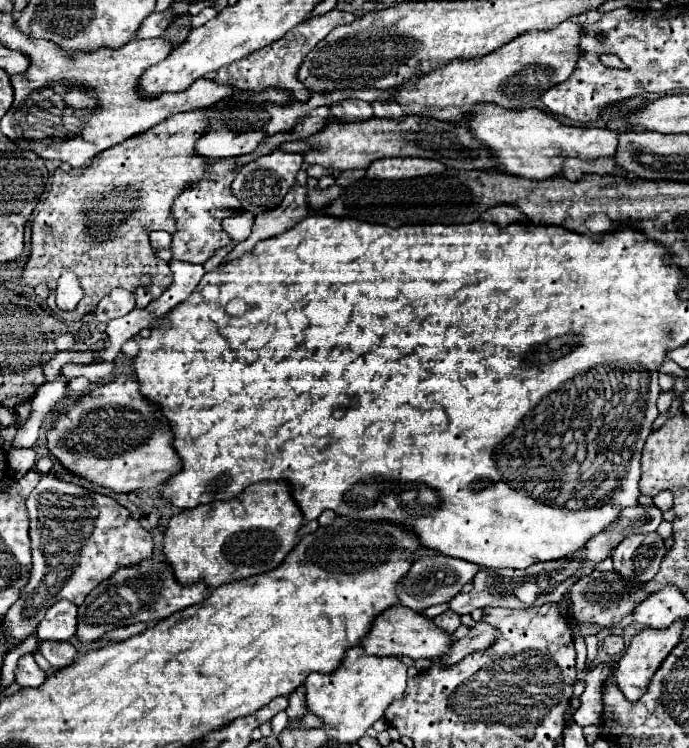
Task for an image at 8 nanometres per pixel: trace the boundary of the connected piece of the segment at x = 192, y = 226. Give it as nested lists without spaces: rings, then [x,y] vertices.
[[[222,159],[216,163],[210,163],[206,167],[206,173],[200,181],[188,185],[174,201],[174,215],[176,215],[176,227],[178,231],[172,235],[170,251],[172,259],[176,261],[188,261],[188,263],[204,263],[214,255],[216,249],[226,247],[232,239],[222,229],[222,219],[232,215],[234,205],[240,201],[232,195],[230,183],[236,177],[236,161],[234,159]]]

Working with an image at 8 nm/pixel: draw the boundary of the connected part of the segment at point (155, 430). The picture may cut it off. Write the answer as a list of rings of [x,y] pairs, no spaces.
[[[118,375],[114,381],[94,387],[76,403],[66,405],[56,425],[46,433],[50,455],[70,473],[88,479],[114,493],[154,489],[180,471],[180,459],[172,447],[170,425],[156,405],[138,391],[138,381]]]

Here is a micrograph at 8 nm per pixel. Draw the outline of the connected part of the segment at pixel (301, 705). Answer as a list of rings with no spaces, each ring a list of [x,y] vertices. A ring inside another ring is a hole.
[[[298,687],[294,689],[290,695],[288,695],[288,709],[286,709],[286,715],[290,719],[300,719],[308,713],[306,709],[306,691],[304,687]]]

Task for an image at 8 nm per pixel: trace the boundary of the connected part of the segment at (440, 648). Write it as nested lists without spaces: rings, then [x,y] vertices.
[[[394,605],[386,611],[382,611],[370,631],[366,633],[366,637],[362,639],[362,649],[364,653],[368,655],[398,655],[398,657],[412,657],[412,659],[422,659],[422,657],[428,657],[428,659],[438,659],[440,655],[444,655],[452,641],[450,641],[450,635],[444,633],[440,627],[434,625],[434,621],[430,621],[428,617],[420,615],[420,613],[414,613],[412,609],[406,609],[402,605]]]

